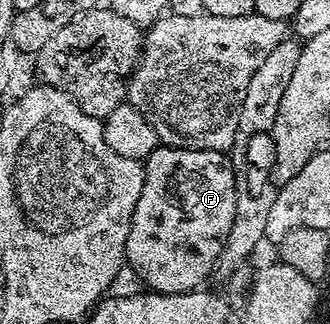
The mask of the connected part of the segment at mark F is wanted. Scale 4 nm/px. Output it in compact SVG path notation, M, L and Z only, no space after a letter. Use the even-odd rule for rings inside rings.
M161 145L154 153L149 154L143 163L144 183L142 192L138 196L138 204L134 208L134 216L130 224L130 232L126 240L126 262L129 267L136 269L136 274L145 282L149 291L157 294L187 294L205 285L204 277L213 273L219 253L222 252L224 241L227 240L227 234L230 232L230 226L234 221L234 208L236 193L238 191L238 176L232 172L232 166L227 162L225 155L219 150L176 150L172 146Z

